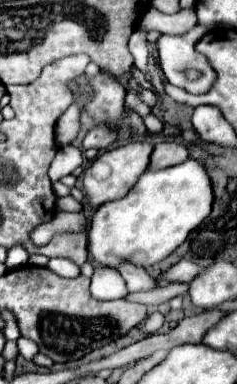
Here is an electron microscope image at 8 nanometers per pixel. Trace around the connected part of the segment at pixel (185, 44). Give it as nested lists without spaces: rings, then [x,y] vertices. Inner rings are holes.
[[[195,25],[183,35],[159,35],[157,51],[159,51],[159,67],[165,73],[167,81],[189,91],[189,93],[205,93],[213,87],[215,71],[209,67],[205,55],[197,55],[195,43],[207,33],[211,27]],[[185,69],[199,69],[203,73],[201,79],[189,81],[185,77]]]

